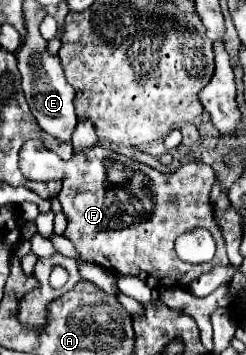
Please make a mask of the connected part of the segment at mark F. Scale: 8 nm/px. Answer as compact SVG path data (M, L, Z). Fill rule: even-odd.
M38 138L28 140L20 150L20 170L28 180L48 182L58 180L58 177L62 180L58 200L68 216L64 236L78 246L84 260L96 262L112 272L116 270L120 274L138 276L150 288L158 288L160 284L168 282L172 286L188 286L188 282L208 272L212 266L228 264L222 232L216 226L214 210L208 202L208 194L214 184L214 170L210 166L190 162L174 174L162 174L118 152L104 150L102 146L96 146L84 154L74 154L74 158L66 164L62 162L64 160L52 150L46 150ZM194 228L208 230L216 240L214 262L188 264L176 256L174 240ZM162 264L174 264L178 274L164 274ZM156 270L162 270L162 274L156 276Z

